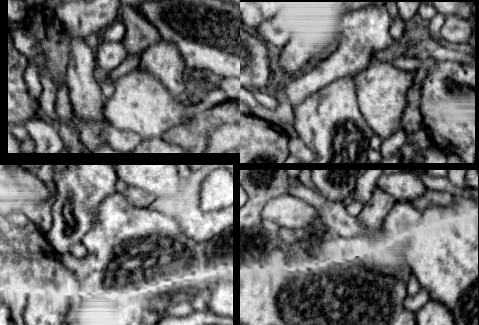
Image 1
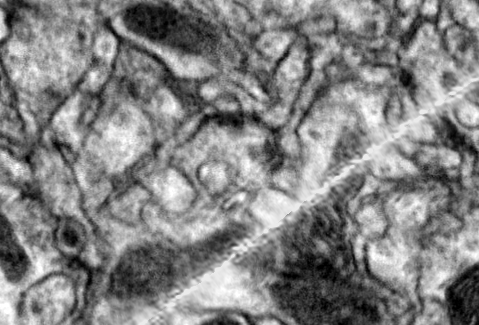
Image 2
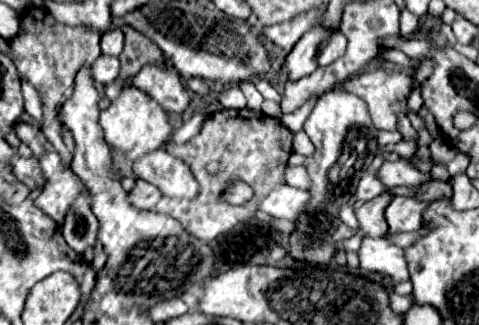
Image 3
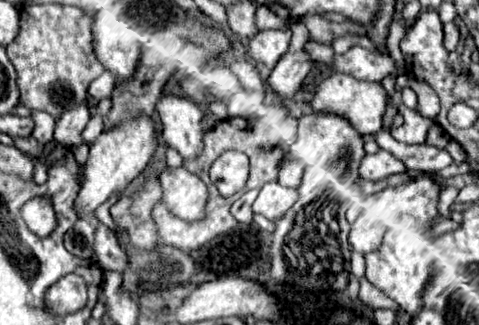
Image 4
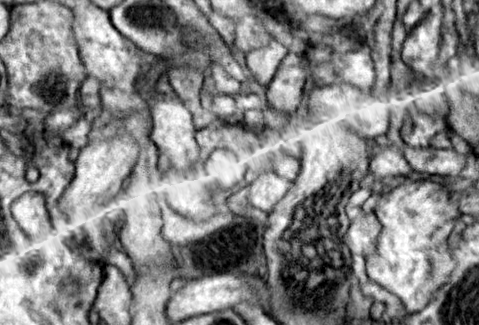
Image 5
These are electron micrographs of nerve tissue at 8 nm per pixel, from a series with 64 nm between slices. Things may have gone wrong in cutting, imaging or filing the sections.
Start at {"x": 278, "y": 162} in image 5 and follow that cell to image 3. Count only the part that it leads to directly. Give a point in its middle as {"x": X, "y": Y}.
{"x": 296, "y": 177}

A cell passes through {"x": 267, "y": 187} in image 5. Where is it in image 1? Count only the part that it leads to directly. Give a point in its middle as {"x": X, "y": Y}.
{"x": 286, "y": 212}

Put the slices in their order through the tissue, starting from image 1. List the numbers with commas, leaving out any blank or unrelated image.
1, 3, 2, 4, 5

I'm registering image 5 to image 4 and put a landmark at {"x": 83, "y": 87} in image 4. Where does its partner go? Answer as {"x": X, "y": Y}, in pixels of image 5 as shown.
{"x": 74, "y": 85}

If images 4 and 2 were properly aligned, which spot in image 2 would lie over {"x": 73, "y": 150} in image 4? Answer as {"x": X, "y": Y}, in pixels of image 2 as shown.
{"x": 62, "y": 150}

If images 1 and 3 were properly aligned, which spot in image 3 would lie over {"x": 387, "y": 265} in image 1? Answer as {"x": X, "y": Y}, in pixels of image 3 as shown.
{"x": 381, "y": 260}

